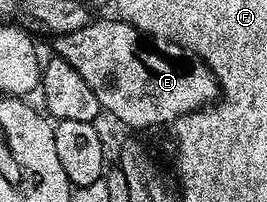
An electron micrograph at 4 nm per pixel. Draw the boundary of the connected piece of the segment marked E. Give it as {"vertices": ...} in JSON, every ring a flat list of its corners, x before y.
{"vertices":[[121,18,91,22,84,30,76,30,76,34,57,37,57,59,68,62,88,86,92,86,92,94,100,98,103,113,120,118,132,130,138,128,158,128,161,124,173,125,181,116,206,110,219,99,220,89,214,72,203,60,187,52,179,44,167,40,155,40,144,36,132,25]]}

